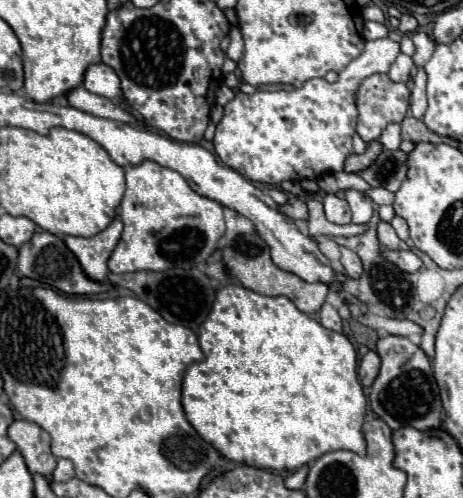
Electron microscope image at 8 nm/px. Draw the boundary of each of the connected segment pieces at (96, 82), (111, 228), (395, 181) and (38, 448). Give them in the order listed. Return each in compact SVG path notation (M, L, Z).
M96 63L88 67L86 77L84 77L84 87L90 93L106 97L106 99L118 99L122 95L118 75L114 73L114 69L110 69L104 63Z
M114 219L104 231L100 231L94 237L72 237L68 235L66 247L76 255L78 263L84 267L84 273L88 279L104 281L108 275L108 255L114 251L118 239L122 235L122 223L120 219Z
M384 149L368 169L360 171L360 177L364 177L370 187L384 187L392 193L400 189L406 175L408 175L408 153L400 149L398 151Z
M16 419L8 427L8 437L16 443L30 473L42 473L48 481L56 467L56 457L50 451L50 435L36 423Z

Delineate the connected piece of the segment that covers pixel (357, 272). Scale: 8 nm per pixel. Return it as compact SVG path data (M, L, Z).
M340 247L340 253L342 253L342 265L344 265L346 275L352 277L352 279L358 279L362 275L362 261L360 261L360 257L354 251L346 249L346 247Z

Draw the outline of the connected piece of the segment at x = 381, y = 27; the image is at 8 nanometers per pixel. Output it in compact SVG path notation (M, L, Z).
M364 21L362 35L366 41L383 38L388 36L388 34L389 30L384 24L373 21Z

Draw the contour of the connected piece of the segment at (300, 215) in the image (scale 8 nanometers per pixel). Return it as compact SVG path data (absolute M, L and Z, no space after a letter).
M290 195L290 197L288 197L288 203L282 205L280 209L282 209L288 217L292 217L294 221L298 221L298 219L308 219L308 207L306 207L306 201L300 199L300 197Z

